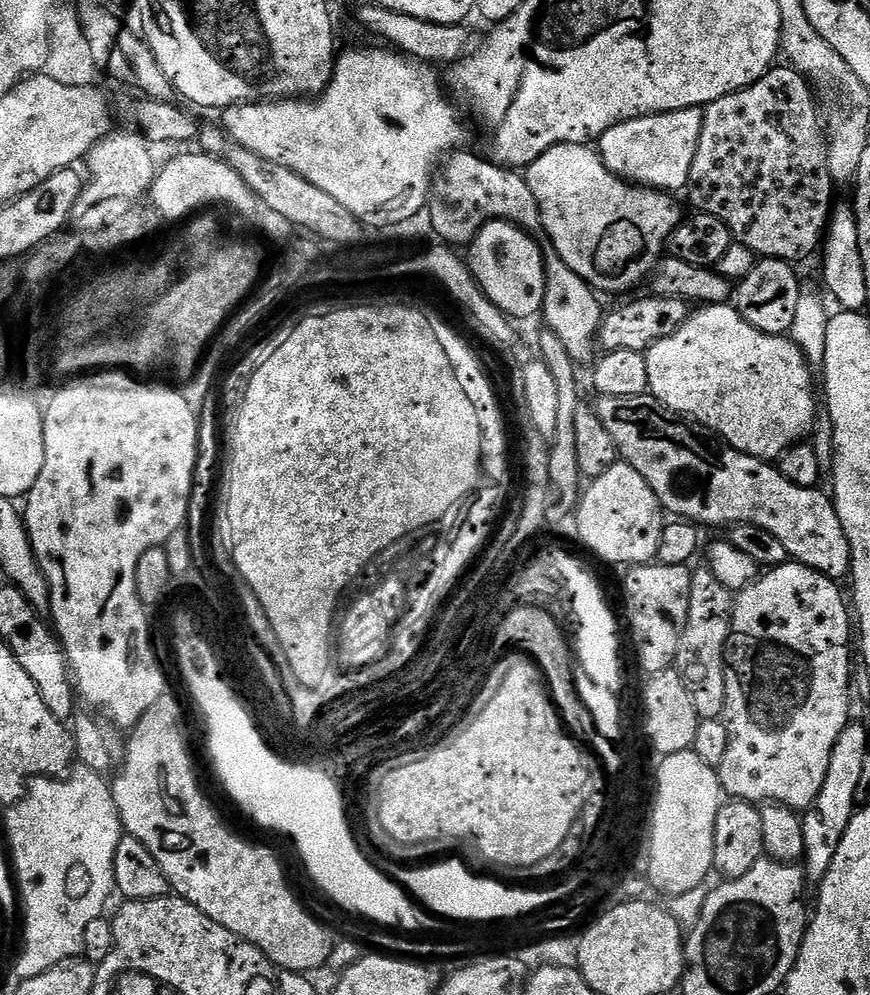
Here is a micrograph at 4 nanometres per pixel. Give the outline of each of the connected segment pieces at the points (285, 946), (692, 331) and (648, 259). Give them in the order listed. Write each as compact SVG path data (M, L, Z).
M165 694L149 706L146 714L131 729L127 737L122 763L115 773L116 781L111 781L112 797L120 811L120 823L127 835L138 838L158 862L162 874L166 874L168 887L186 902L198 906L214 922L226 926L235 936L258 946L262 954L271 960L277 969L286 972L312 974L315 968L323 969L331 954L328 939L320 932L300 908L296 908L284 880L280 880L280 868L272 864L264 846L247 844L239 840L222 821L216 817L210 801L204 797L200 784L196 781L196 768L180 729L180 704L171 694Z
M731 303L706 304L697 307L697 309L697 312L695 309L678 330L674 330L674 334L648 345L646 353L648 357L648 392L655 396L657 400L661 400L670 410L680 412L683 416L691 416L699 424L711 428L724 443L736 448L739 452L745 452L759 460L779 461L781 452L785 452L787 448L791 448L794 444L801 443L811 433L812 425L818 419L818 413L816 413L816 396L818 400L818 392L817 389L816 392L812 389L813 365L808 363L807 356L796 345L795 340L784 334L766 333L755 328L750 322L746 322L746 318L742 318L742 314Z
M555 144L528 165L526 175L530 190L540 203L543 235L550 238L562 262L601 293L620 292L638 283L644 275L647 277L655 269L662 256L660 251L665 251L672 231L682 219L680 204L673 193L616 176L604 165L599 151L588 144Z

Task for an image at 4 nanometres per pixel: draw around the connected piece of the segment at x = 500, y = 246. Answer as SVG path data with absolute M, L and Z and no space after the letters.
M490 220L480 228L470 245L472 275L480 283L484 295L502 310L505 316L519 322L541 311L544 306L544 250L537 237L509 220Z

